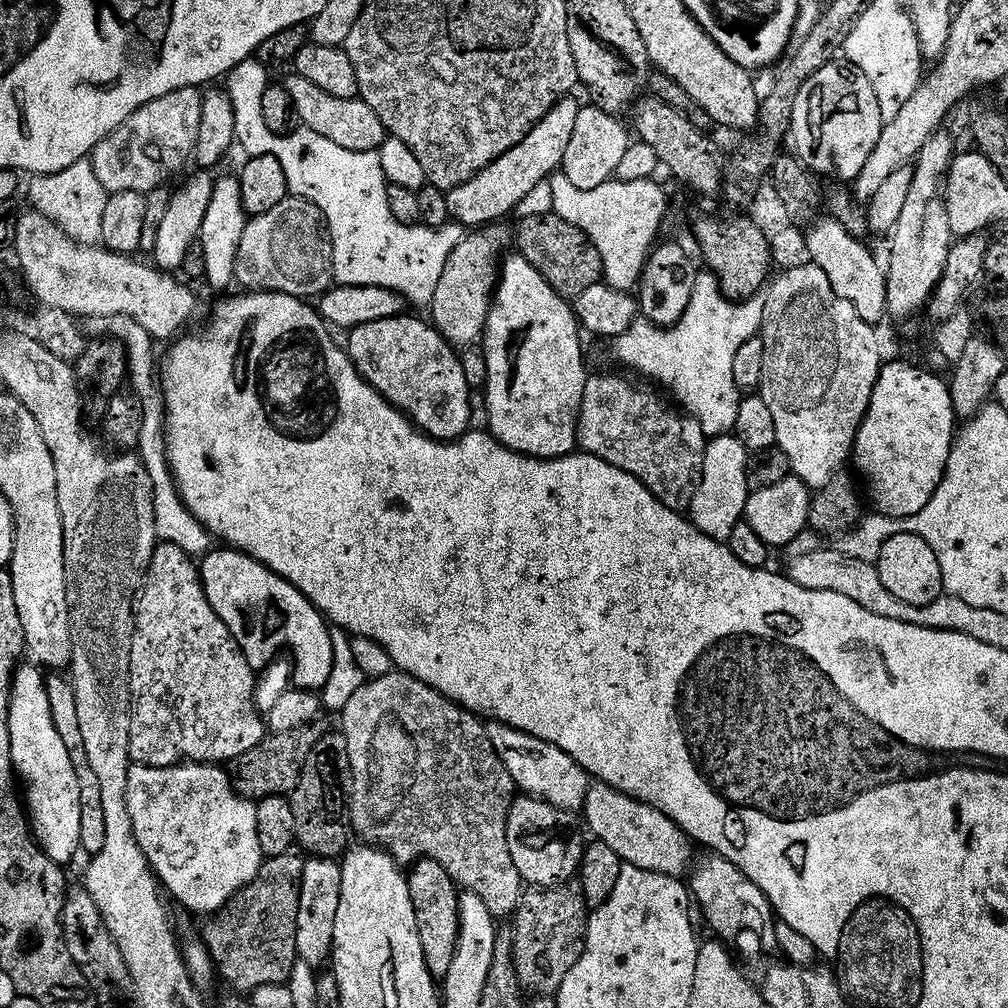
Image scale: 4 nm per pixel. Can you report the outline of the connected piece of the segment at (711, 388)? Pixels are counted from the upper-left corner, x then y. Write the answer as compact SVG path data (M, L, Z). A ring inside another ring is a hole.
M700 270L696 273L693 293L690 294L686 312L676 324L670 328L660 328L639 316L624 334L613 339L612 346L622 363L640 371L644 376L653 376L660 384L665 384L676 395L675 403L702 426L702 434L715 438L736 431L735 423L742 393L734 382L734 357L744 343L750 342L750 338L761 335L763 327L763 299L753 298L739 302L730 300L721 292L716 276L707 270Z

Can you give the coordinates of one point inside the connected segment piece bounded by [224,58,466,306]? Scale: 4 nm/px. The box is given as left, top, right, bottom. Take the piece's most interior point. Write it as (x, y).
(369, 247)

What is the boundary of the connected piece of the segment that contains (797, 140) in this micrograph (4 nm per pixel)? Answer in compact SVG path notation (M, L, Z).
M833 62L822 66L802 86L798 102L794 102L790 144L792 140L800 163L817 177L854 182L862 174L862 166L866 166L866 158L874 151L885 123L870 78L847 62Z

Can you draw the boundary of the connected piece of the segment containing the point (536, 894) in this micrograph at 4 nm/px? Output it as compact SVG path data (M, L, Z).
M569 882L560 888L532 888L525 891L516 907L514 921L516 928L512 932L512 949L514 950L514 966L518 970L518 982L521 988L536 994L552 994L566 982L566 974L578 962L584 953L584 939L588 936L588 918L590 909L583 897L582 886L578 882Z

